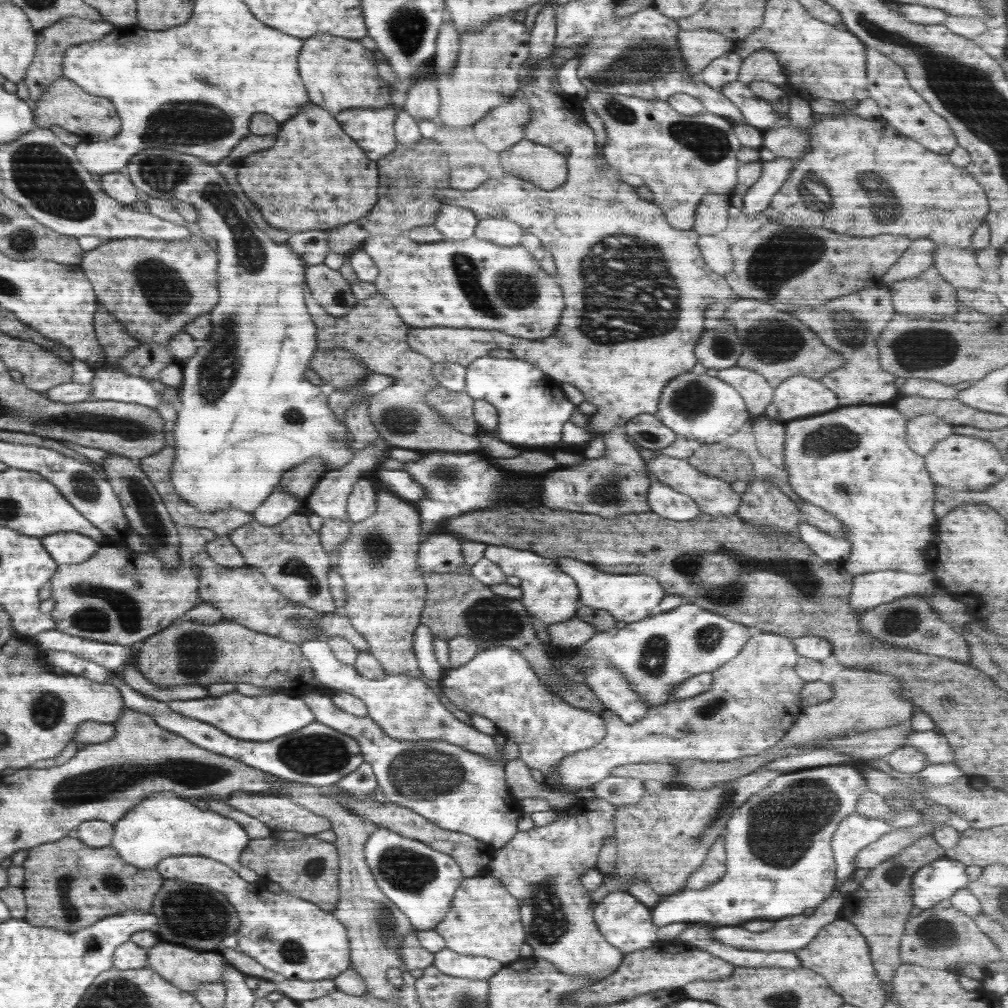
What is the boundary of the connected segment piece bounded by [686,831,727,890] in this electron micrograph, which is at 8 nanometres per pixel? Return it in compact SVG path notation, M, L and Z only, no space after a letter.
M725 831L712 844L698 871L688 878L688 883L686 884L688 888L704 890L704 888L716 884L717 881L720 881L725 876L727 869L724 837Z

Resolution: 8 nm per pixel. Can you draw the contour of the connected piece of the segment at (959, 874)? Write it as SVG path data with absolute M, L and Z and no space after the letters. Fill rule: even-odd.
M946 856L925 864L912 876L912 904L924 911L948 900L969 884L966 868L959 860Z

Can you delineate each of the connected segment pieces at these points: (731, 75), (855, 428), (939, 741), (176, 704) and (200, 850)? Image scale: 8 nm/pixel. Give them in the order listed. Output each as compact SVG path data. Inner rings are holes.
M733 51L708 63L708 66L698 74L698 77L714 90L722 92L722 88L724 88L726 84L730 84L732 80L739 78L742 60L743 59Z
M844 406L820 416L810 416L810 418L794 419L784 423L786 440L784 442L784 469L788 472L788 483L793 491L799 496L816 506L826 509L828 513L834 515L836 519L840 519L851 538L848 542L852 544L852 552L845 560L844 568L848 574L853 577L866 574L866 572L876 572L881 570L901 570L909 573L924 573L928 571L928 561L923 556L923 550L927 548L930 542L934 539L936 526L936 518L934 516L934 501L935 501L935 484L932 483L928 469L924 465L924 457L916 454L907 443L906 440L906 418L898 412L898 409L892 406Z
M937 730L929 732L914 732L907 738L905 746L918 748L927 756L928 765L953 763L953 753L947 738Z
M233 691L218 698L208 696L196 700L170 700L167 704L170 710L212 724L227 736L250 741L270 741L300 731L300 728L316 720L301 697L284 693L250 696Z
M164 791L145 799L114 826L115 836L109 845L131 866L155 868L160 860L170 856L203 856L223 863L248 883L260 879L255 871L240 863L240 854L251 840L244 827L212 810L200 810L173 792Z

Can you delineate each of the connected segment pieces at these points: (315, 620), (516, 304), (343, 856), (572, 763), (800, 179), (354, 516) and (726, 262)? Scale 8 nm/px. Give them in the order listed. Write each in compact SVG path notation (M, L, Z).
M207 552L196 553L192 560L198 566L200 599L221 610L224 620L234 621L246 628L296 644L308 639L325 638L327 640L338 635L346 637L346 640L360 652L368 652L366 639L352 626L348 617L340 616L336 612L324 614L324 612L316 612L312 608L288 602L286 596L266 582L266 578L257 568L223 567L214 562Z
M384 235L368 237L361 249L379 269L377 293L396 307L407 327L496 330L541 341L560 324L562 290L521 244L505 247L474 236L419 243L406 235Z
M290 781L290 787L270 792L287 797L292 803L310 810L330 821L333 831L332 839L338 851L339 862L339 901L331 913L346 927L349 938L351 967L362 976L367 994L398 1002L398 987L388 982L386 972L398 968L402 974L409 972L400 957L400 944L408 934L416 929L410 919L378 888L364 858L364 843L368 842L370 833L366 830L365 821L337 804L330 796L325 796L317 786L300 785Z
M766 631L748 640L743 648L738 656L712 672L714 684L704 694L670 700L665 705L652 707L644 719L632 724L626 724L616 713L606 713L604 720L607 734L603 740L587 750L565 756L559 766L555 767L557 780L564 791L568 790L574 795L589 794L593 786L610 776L614 768L626 764L660 763L668 759L730 761L763 754L773 748L790 731L790 727L804 710L800 702L800 691L806 682L794 672L798 653L786 637L767 634Z
M841 114L821 117L814 123L808 150L794 161L788 179L776 191L764 214L770 214L768 218L778 223L792 214L800 214L800 226L818 226L848 236L893 234L910 237L910 240L928 237L936 245L968 249L972 235L988 211L986 193L976 180L972 180L966 167L958 168L948 162L948 156L926 150L880 118L864 120L858 115Z
M360 477L352 487L347 500L348 519L353 523L370 518L376 514L376 494L378 488L371 477Z
M699 235L696 242L705 264L716 274L727 276L732 271L733 258L730 253L730 246L726 240L720 240L716 236Z

